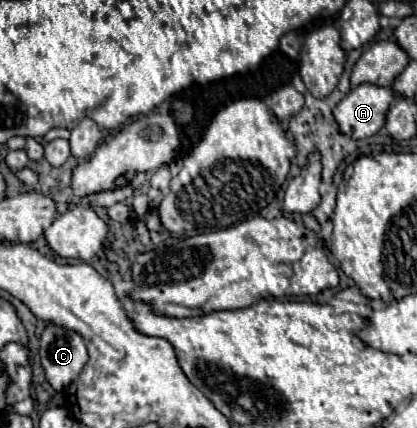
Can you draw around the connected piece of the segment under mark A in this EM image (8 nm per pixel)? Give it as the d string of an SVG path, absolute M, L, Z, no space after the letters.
M360 84L346 94L344 102L340 102L332 114L336 114L336 122L340 122L344 134L352 134L356 140L368 138L386 124L386 114L394 96L390 86Z

